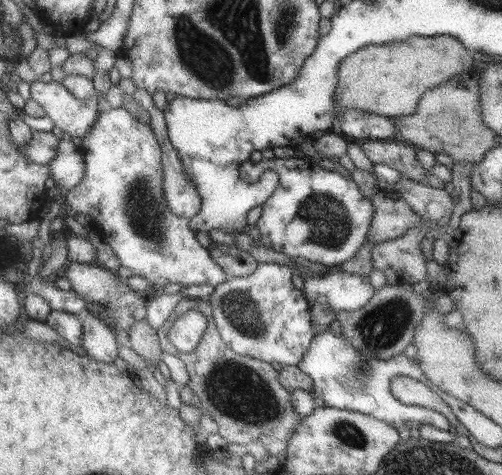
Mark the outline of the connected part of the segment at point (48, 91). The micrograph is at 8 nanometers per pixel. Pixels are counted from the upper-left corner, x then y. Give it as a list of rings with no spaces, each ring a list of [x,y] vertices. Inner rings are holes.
[[[38,79],[38,81],[29,85],[30,99],[37,101],[37,103],[43,108],[45,117],[52,122],[53,126],[59,128],[70,136],[81,138],[87,134],[101,111],[99,107],[97,107],[95,96],[89,97],[85,100],[77,100],[76,97],[71,95],[65,87],[62,87],[61,84],[53,81],[50,83],[43,83],[43,81]]]

